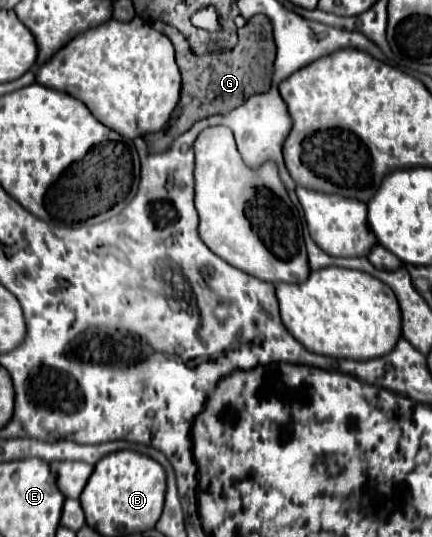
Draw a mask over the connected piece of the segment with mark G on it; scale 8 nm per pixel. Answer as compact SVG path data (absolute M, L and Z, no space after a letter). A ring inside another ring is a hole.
M256 16L256 32L252 28L252 38L246 36L246 40L242 40L242 44L238 44L234 50L230 50L226 54L212 52L206 56L196 56L190 52L186 38L172 26L166 26L164 22L156 20L154 28L160 30L162 34L166 34L176 48L176 64L182 74L182 92L180 92L178 108L174 110L164 132L154 132L154 134L144 136L146 144L152 152L168 150L170 142L176 136L184 134L198 118L206 118L212 114L226 114L226 112L238 108L250 94L264 92L264 86L266 86L266 40L268 40L268 86L270 86L270 72L272 72L276 46L274 46L274 38L272 38L272 24L266 16Z

